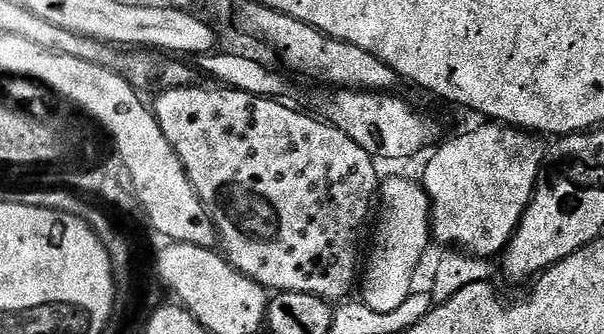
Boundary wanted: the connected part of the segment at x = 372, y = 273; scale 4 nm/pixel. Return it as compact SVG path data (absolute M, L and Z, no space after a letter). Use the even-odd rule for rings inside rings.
M394 176L391 178L390 181L383 183L380 188L380 204L382 200L382 221L378 224L378 237L374 240L374 249L370 252L370 265L365 265L364 268L364 275L361 277L360 280L360 292L362 288L362 295L360 295L360 300L362 303L368 305L372 311L376 314L388 314L391 315L394 310L400 308L400 306L404 305L404 302L407 298L409 298L410 294L412 293L412 276L416 272L416 268L420 265L420 260L424 257L424 252L427 248L431 247L432 244L432 233L431 233L431 207L430 207L430 198L429 194L426 193L423 185L421 183L416 182L413 184L410 180L405 180L402 176Z

